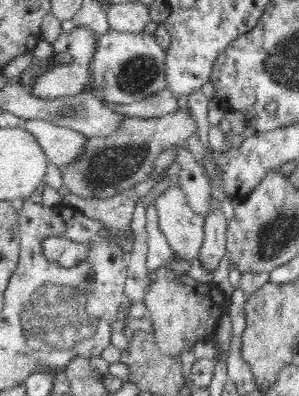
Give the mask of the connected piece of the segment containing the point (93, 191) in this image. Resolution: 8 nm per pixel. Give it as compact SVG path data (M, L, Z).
M179 108L159 118L144 119L127 115L111 136L87 137L81 156L71 164L59 168L62 184L71 194L85 199L104 199L129 190L149 177L154 169L153 162L160 152L175 145L185 146L187 138L196 132L197 122L185 109Z

